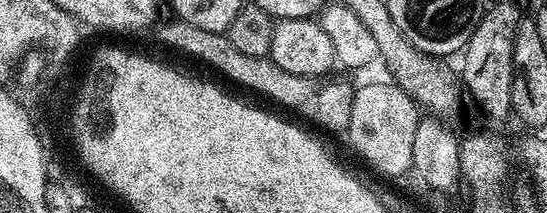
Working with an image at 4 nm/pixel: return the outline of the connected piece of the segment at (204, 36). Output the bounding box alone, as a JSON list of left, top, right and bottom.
[161,19,314,105]

